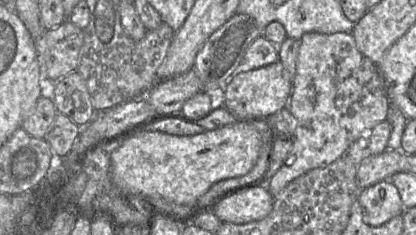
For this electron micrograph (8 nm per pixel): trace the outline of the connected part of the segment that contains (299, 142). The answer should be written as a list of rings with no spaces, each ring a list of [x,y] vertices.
[[[305,33],[300,39],[289,112],[297,121],[292,149],[276,174],[266,181],[273,197],[306,172],[344,156],[362,134],[387,119],[389,98],[378,66],[357,48],[352,33]]]

